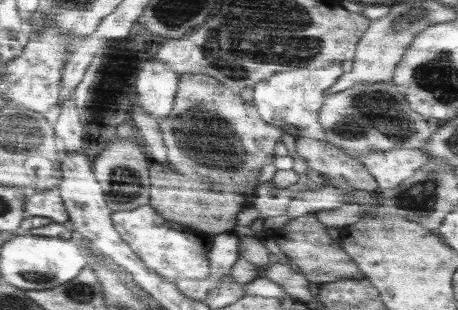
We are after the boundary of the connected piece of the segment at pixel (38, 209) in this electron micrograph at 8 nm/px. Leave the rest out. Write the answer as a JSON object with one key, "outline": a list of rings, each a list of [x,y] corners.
{"outline":[[[58,187],[40,192],[29,192],[25,198],[25,218],[45,216],[60,224],[69,223],[69,214]]]}

